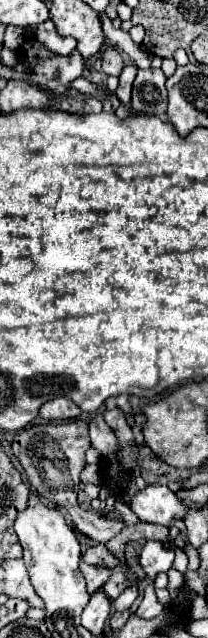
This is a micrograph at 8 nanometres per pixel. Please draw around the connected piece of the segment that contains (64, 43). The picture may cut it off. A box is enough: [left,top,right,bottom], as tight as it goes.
[37,21,75,55]

